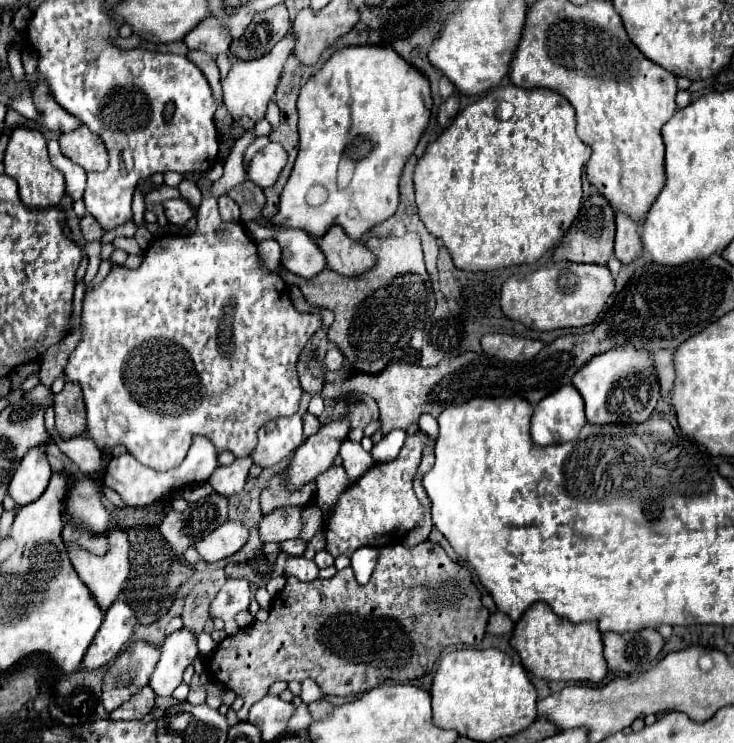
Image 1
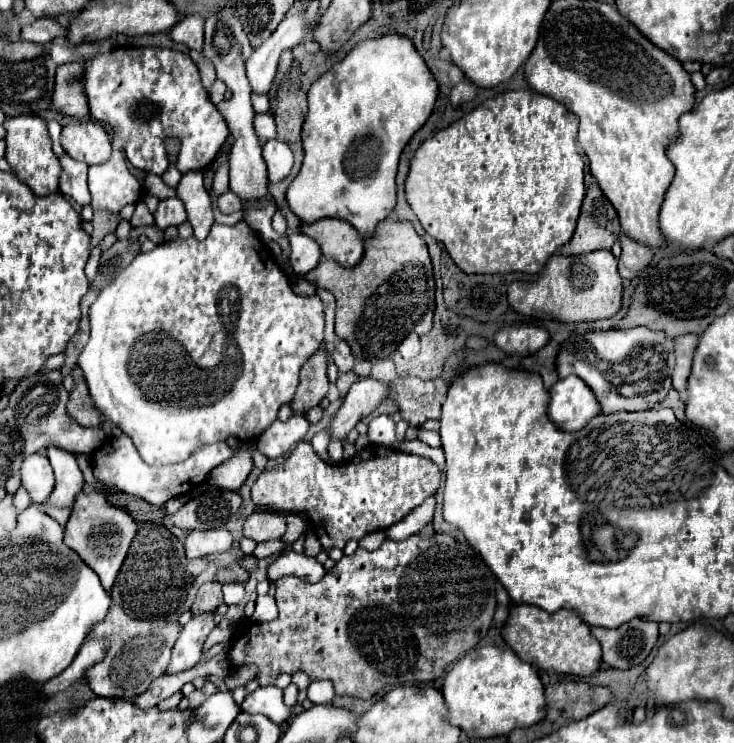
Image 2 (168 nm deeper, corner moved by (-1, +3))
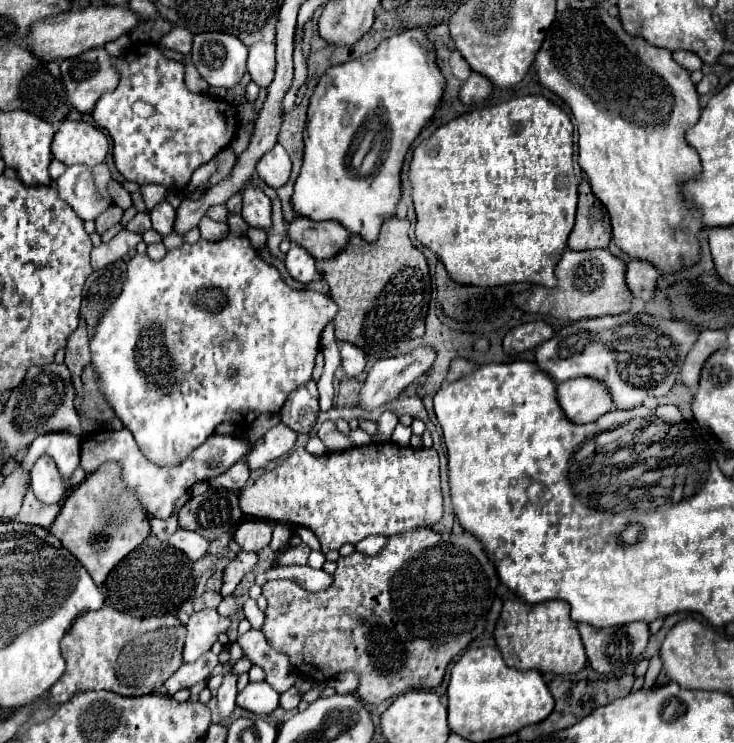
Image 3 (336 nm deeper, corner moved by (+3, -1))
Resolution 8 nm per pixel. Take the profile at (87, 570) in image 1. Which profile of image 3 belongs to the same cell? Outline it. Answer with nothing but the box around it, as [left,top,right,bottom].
[50,462,150,586]

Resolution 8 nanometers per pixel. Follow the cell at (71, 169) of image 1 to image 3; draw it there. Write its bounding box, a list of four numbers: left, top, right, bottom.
[56,164,114,220]

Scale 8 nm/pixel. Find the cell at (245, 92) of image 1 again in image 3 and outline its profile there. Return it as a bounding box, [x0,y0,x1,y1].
[248,42,276,88]

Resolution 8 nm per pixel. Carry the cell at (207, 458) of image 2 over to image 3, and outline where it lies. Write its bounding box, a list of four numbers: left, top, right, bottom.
[80,428,250,518]

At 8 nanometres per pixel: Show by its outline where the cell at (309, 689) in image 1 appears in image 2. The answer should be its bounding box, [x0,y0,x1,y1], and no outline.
[308,680,335,704]

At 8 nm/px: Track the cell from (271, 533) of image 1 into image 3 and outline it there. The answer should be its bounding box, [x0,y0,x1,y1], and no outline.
[234,520,272,550]

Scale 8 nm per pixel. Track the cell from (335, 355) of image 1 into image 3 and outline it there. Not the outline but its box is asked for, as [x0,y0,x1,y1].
[340,342,368,378]

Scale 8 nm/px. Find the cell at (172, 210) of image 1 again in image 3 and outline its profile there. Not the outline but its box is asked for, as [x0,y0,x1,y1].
[150,202,176,236]

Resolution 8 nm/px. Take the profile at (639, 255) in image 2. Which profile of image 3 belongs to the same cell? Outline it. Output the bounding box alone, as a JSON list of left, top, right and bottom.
[626,260,660,302]

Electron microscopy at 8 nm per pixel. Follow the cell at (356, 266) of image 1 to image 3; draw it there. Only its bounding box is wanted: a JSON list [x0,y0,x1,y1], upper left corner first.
[288,216,350,260]

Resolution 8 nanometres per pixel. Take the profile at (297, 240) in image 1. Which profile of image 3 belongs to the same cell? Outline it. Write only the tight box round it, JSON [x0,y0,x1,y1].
[286,244,320,282]

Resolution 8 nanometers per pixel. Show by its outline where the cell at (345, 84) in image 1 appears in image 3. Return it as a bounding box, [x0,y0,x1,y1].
[294,30,446,242]

